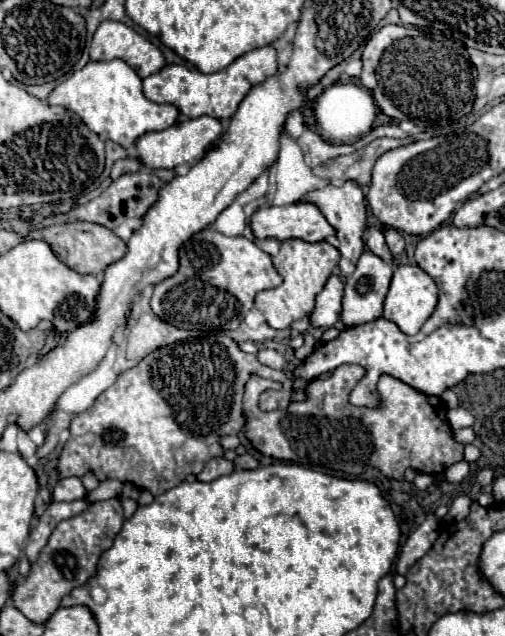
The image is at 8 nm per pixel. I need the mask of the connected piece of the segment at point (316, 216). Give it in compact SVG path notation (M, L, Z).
M307 202L257 210L251 216L251 228L257 238L299 238L311 244L323 242L329 236L337 234L337 230L325 220L321 210L315 204Z

